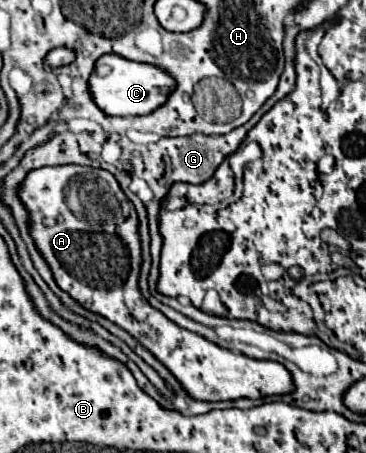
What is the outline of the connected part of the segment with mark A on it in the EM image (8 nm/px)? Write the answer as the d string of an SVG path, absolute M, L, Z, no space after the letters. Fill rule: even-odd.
M58 165L40 167L30 171L20 183L18 197L28 209L30 235L36 249L52 269L54 281L84 309L106 317L124 331L128 331L144 349L148 349L168 371L180 381L182 389L198 401L236 401L242 397L262 399L264 395L284 395L294 389L292 375L284 365L276 361L258 361L242 353L222 349L204 337L186 331L166 319L160 311L150 307L138 289L140 273L140 239L138 239L138 217L134 205L126 199L120 185L110 183L110 191L116 195L120 209L112 219L112 229L96 231L88 221L72 215L64 201L64 187L70 177L80 173L96 173L94 167L82 165ZM90 265L94 273L90 275Z

